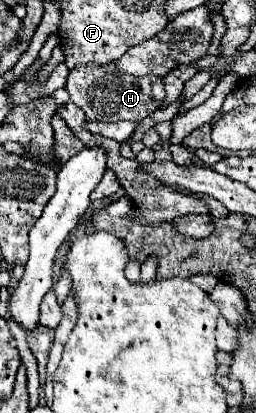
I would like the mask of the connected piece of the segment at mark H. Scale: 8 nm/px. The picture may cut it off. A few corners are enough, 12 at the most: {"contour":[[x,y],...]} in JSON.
{"contour":[[110,66],[70,70],[88,120],[140,122],[166,96],[162,78]]}

